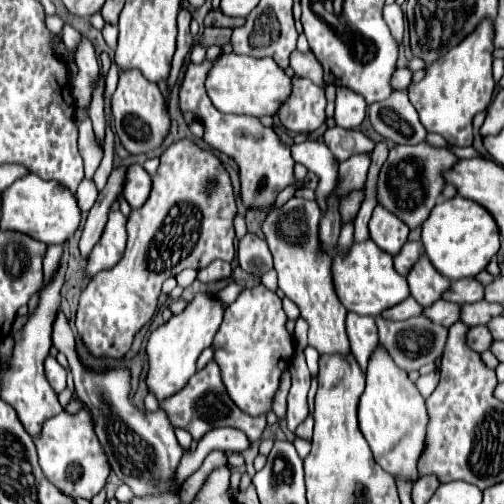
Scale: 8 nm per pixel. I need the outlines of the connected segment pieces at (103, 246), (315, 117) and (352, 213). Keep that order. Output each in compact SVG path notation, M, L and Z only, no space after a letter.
M112 210L108 216L108 224L104 228L104 236L92 248L86 260L84 274L88 278L94 278L98 272L114 268L114 264L118 264L118 260L122 258L124 246L126 246L126 218L122 216L120 210Z
M296 84L290 100L282 104L278 116L282 124L292 132L314 132L324 124L324 108L326 98L322 100L298 100Z
M362 190L354 192L354 194L348 194L348 196L342 196L342 200L338 200L338 212L340 212L342 224L346 224L346 222L356 218L362 200L364 200L364 192Z

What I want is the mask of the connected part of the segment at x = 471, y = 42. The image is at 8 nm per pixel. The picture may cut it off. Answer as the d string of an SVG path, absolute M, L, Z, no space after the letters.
M484 20L458 48L452 48L446 56L428 66L428 74L422 82L408 88L410 102L418 110L424 128L440 134L452 146L472 146L472 120L492 100L492 34L492 20Z

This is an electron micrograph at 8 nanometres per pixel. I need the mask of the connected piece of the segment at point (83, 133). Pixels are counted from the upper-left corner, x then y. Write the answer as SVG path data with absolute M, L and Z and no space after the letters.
M90 120L80 124L78 150L80 150L80 156L84 158L84 172L86 172L88 178L92 178L100 160L102 160L102 150L94 144L94 132L92 132L92 122Z

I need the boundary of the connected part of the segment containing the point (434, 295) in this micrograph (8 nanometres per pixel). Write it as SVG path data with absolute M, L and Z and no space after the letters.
M426 256L418 260L418 264L410 270L406 278L412 298L416 298L426 308L432 306L436 300L442 300L442 292L446 292L452 284L446 276L438 274L438 270L430 264Z

